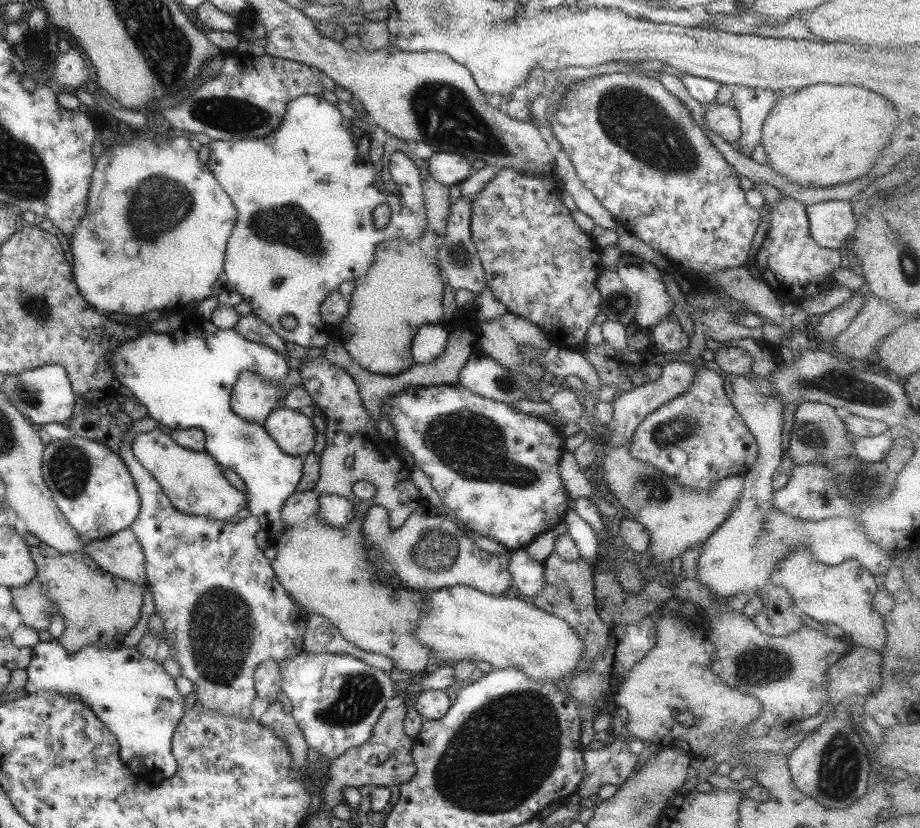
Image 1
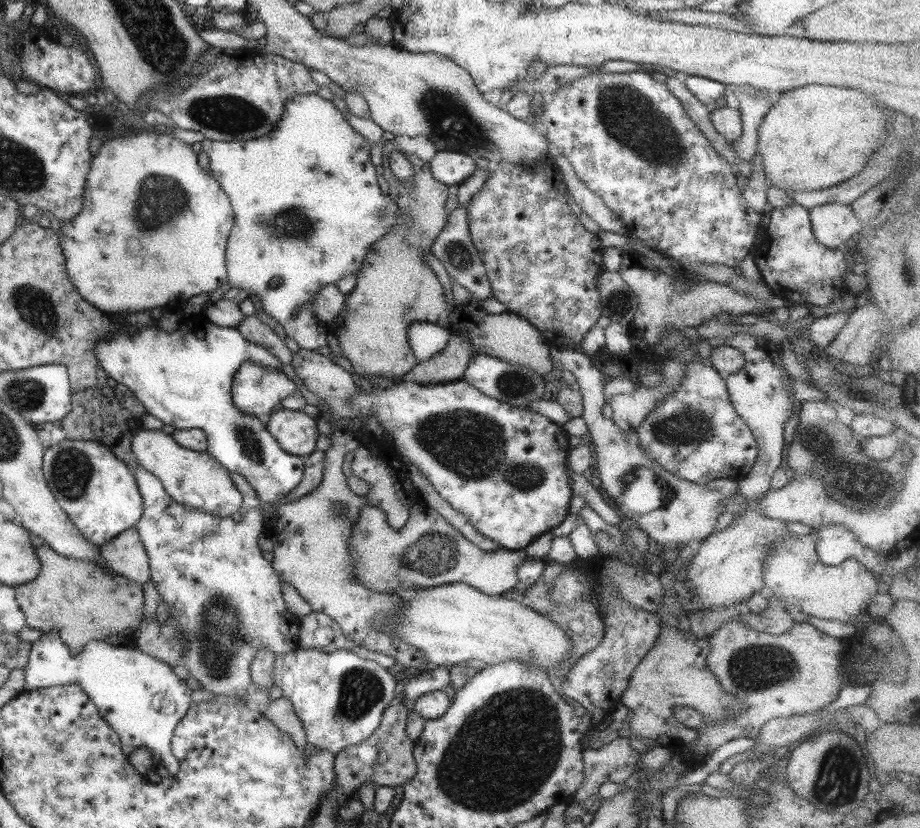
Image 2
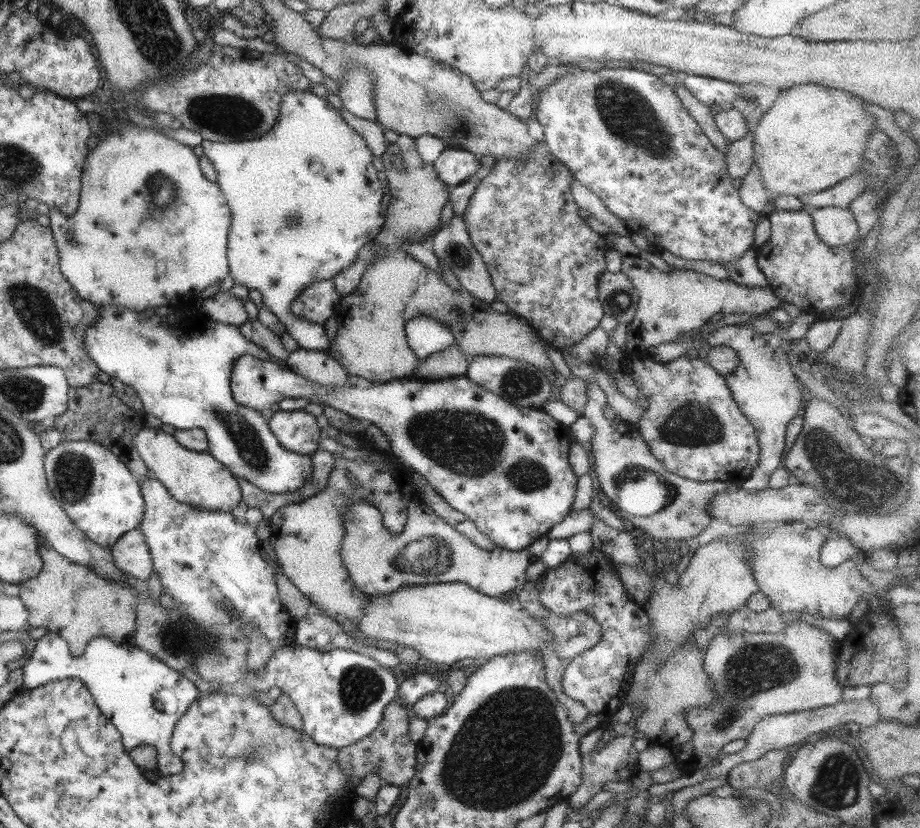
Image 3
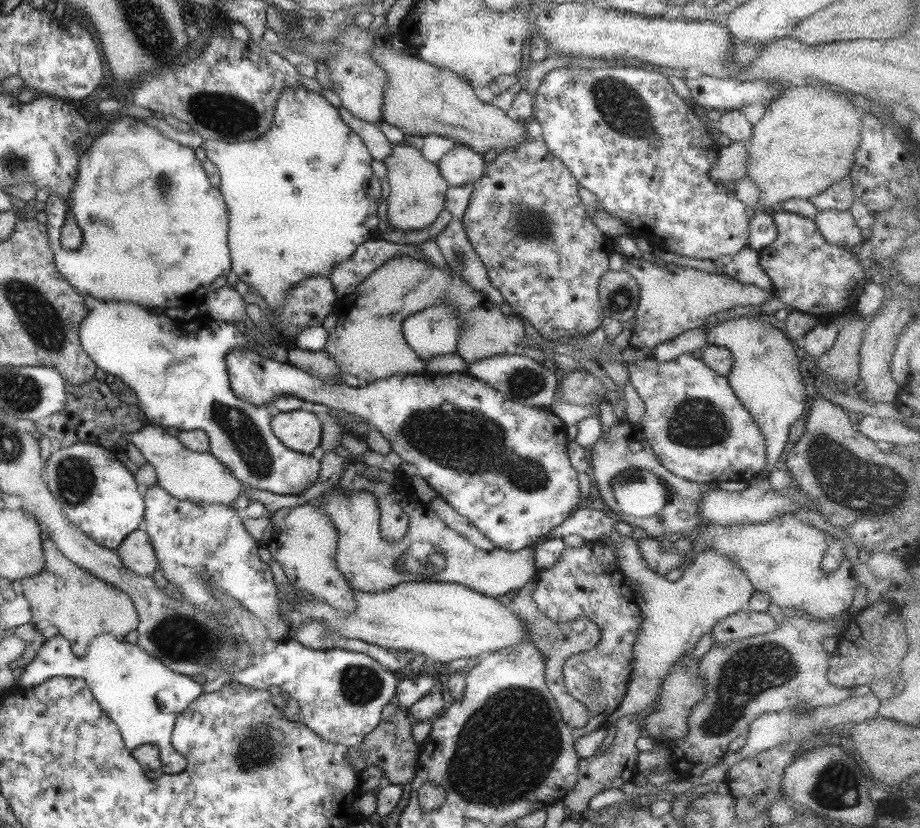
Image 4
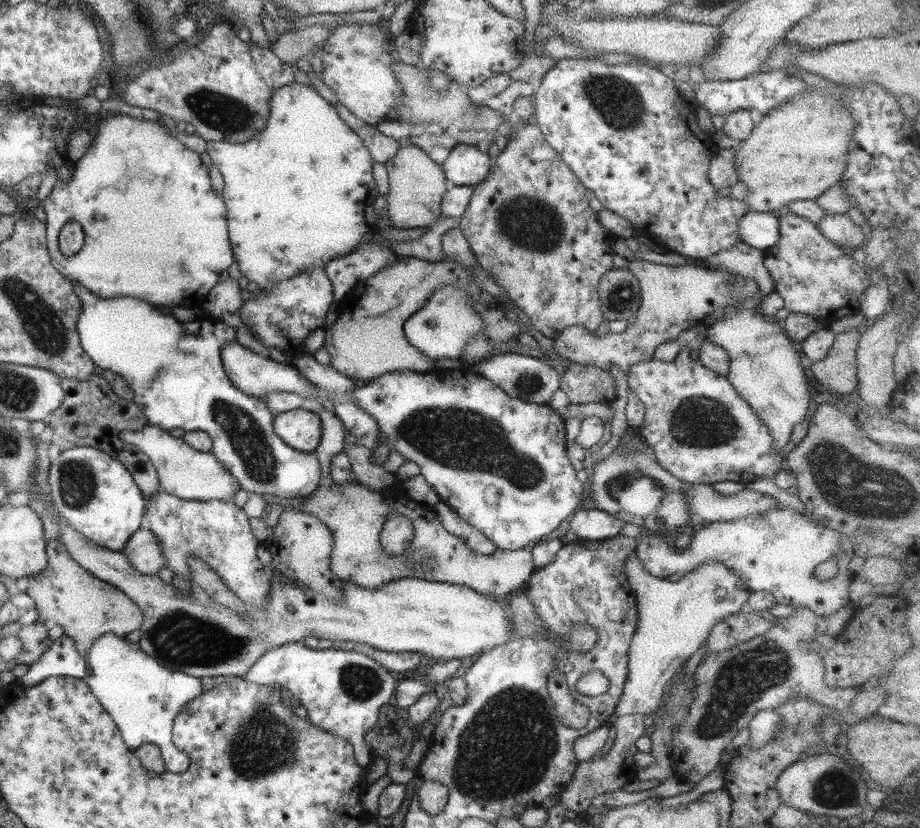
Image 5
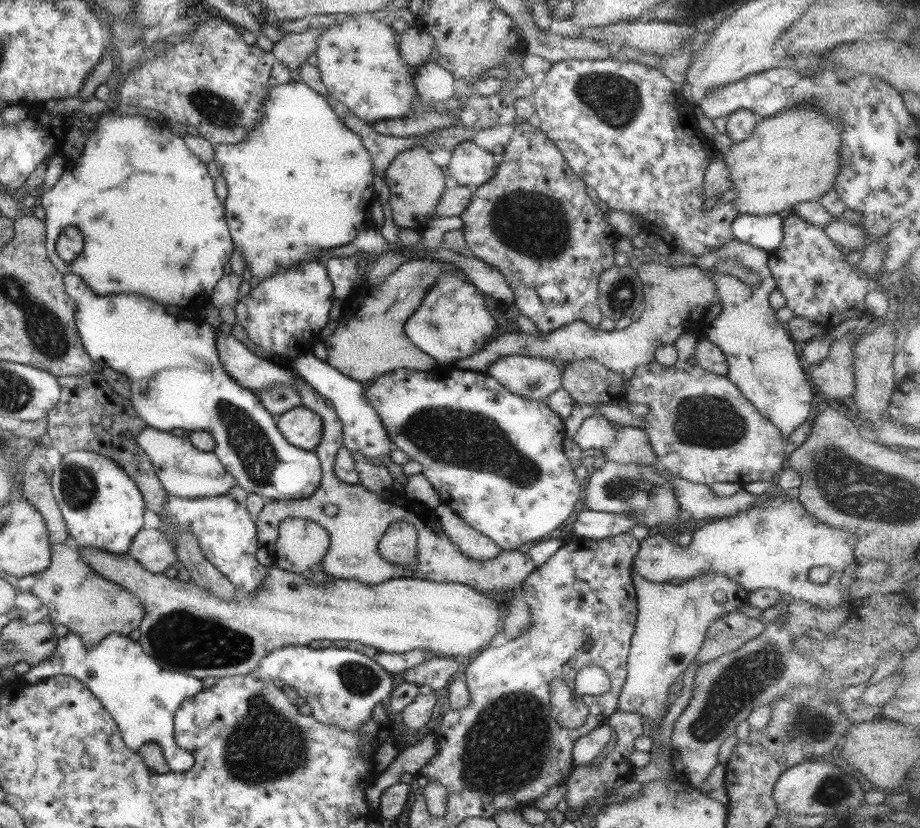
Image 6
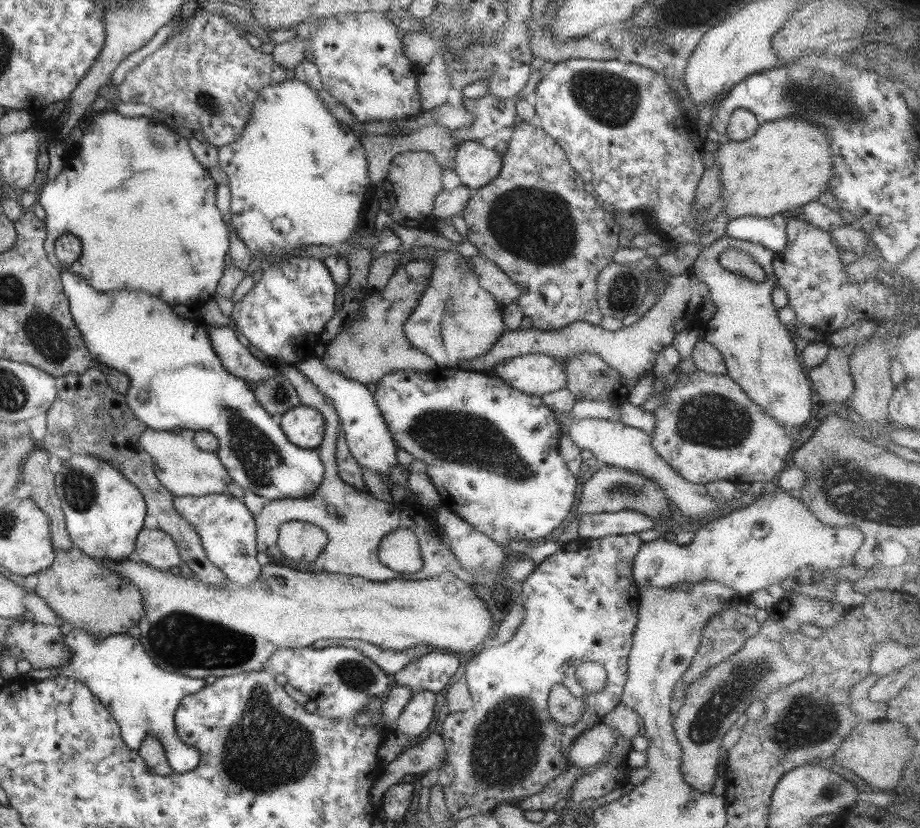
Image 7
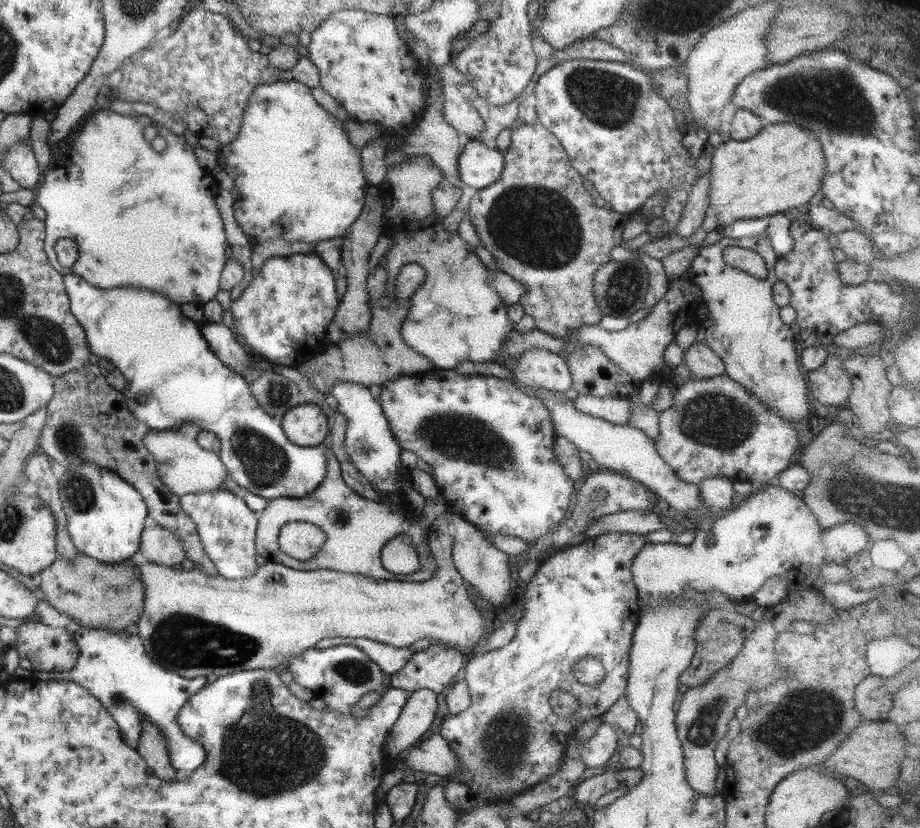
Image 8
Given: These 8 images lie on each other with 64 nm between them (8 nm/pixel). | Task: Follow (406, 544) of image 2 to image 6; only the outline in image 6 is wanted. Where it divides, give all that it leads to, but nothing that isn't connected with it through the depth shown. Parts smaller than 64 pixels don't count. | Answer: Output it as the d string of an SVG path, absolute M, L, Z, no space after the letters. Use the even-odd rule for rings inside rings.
M295 372L295 386L298 394L301 396L303 406L321 416L323 422L323 434L321 436L320 444L316 447L315 453L318 456L322 470L322 480L318 490L314 492L313 496L308 499L287 499L282 501L269 500L264 506L264 509L254 518L256 528L258 530L257 538L260 547L266 547L272 557L275 556L274 545L278 539L278 530L280 524L284 521L284 517L300 517L306 520L312 520L319 526L322 526L330 536L329 551L325 554L321 565L324 567L324 572L332 577L341 577L346 580L352 580L354 577L358 582L370 584L372 586L378 585L381 582L394 578L419 578L420 580L431 580L432 582L459 582L466 586L472 587L474 590L487 595L492 595L494 592L498 594L508 594L509 590L520 586L532 571L536 569L534 561L525 549L516 551L500 551L495 557L485 561L471 561L456 545L450 542L450 538L439 527L436 513L432 509L428 509L421 503L400 501L397 499L385 500L380 498L378 494L372 494L364 486L346 484L338 480L334 475L334 463L337 452L343 447L343 424L338 418L337 412L333 407L328 407L325 398L316 392L308 382L301 376L297 376ZM332 504L338 508L338 513L335 516L327 516L324 514L324 508ZM392 522L408 522L412 524L417 532L417 558L418 562L413 567L403 567L398 563L391 563L379 553L379 543L384 536L384 532L388 530L388 526Z

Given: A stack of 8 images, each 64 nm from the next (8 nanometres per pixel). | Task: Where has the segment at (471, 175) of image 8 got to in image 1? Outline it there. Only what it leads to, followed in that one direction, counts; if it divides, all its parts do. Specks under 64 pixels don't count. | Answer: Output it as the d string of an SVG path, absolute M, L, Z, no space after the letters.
M436 152L428 161L431 177L447 187L460 184L474 172L472 164L459 154Z

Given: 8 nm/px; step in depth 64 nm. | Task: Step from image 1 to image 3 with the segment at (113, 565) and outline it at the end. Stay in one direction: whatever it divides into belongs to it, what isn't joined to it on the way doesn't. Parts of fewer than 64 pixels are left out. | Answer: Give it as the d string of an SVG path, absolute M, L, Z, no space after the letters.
M138 528L126 532L116 544L109 546L108 549L116 568L124 574L146 581L152 576L152 557L144 534Z

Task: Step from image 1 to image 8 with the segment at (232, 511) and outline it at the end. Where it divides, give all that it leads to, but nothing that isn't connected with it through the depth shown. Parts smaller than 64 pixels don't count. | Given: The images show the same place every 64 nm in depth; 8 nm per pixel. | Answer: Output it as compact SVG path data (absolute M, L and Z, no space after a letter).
M182 424L178 431L171 429L164 432L148 432L144 436L144 446L152 453L158 464L160 481L179 498L188 494L208 493L223 489L227 471L220 456L212 451L204 450L197 443L197 434L201 428L191 424Z

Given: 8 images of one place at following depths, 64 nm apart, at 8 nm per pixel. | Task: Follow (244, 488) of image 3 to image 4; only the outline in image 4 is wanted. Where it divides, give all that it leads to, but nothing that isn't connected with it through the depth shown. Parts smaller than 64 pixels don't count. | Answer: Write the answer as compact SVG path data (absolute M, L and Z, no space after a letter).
M330 451L324 453L319 462L321 464L321 472L318 472L318 480L316 480L314 489L308 488L302 494L281 497L280 495L272 494L272 492L266 492L266 490L250 488L250 486L246 486L242 494L245 494L250 501L263 504L269 517L270 514L282 510L282 508L304 506L304 504L308 504L318 498L317 492L324 494L337 486L340 476L344 474L344 466L346 466L348 461L341 458L334 451Z

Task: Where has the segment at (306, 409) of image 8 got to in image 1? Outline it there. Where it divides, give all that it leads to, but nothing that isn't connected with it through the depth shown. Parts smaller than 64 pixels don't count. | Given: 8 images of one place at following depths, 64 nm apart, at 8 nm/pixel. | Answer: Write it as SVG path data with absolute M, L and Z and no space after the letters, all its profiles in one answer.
M279 406L268 415L263 427L274 442L292 457L305 456L314 448L317 430L313 420L297 409Z

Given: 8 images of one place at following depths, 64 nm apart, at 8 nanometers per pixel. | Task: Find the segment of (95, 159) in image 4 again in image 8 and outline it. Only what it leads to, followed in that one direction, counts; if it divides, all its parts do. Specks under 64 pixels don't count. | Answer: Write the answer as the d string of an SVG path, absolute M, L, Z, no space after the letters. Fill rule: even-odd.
M105 109L98 111L94 114L93 118L90 118L86 122L83 130L78 132L78 136L74 139L74 143L68 150L62 148L62 154L58 154L58 164L49 164L48 172L44 176L44 183L38 186L35 192L34 202L41 206L46 212L46 235L47 238L43 242L43 246L46 248L47 260L49 264L58 270L63 275L65 274L77 274L80 278L83 278L86 282L89 282L92 286L98 289L106 288L146 288L146 290L152 290L152 292L158 292L158 294L164 294L166 298L170 298L172 302L178 302L178 304L186 304L186 302L194 303L207 303L214 300L214 296L220 292L220 279L224 268L226 267L226 248L227 232L223 223L223 218L218 214L218 208L216 208L216 192L218 192L218 184L216 180L212 178L212 174L208 174L208 170L204 170L202 166L198 166L198 160L194 156L194 148L190 147L184 140L184 138L178 138L174 136L171 130L164 130L160 124L150 119L149 116L138 114L138 116L122 116L115 111ZM142 130L148 130L148 134L164 134L164 142L162 144L168 144L164 148L160 148L158 152L152 150L150 142L146 140L144 132ZM61 238L67 238L74 240L78 244L79 257L74 266L70 269L66 269L60 266L55 254L55 242Z

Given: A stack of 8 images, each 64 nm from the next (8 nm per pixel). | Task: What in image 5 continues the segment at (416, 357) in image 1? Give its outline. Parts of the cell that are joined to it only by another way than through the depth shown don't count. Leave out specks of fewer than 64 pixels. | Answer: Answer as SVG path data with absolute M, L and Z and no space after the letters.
M449 280L445 282L446 285L436 290L430 300L403 324L409 344L433 361L441 358L460 359L466 343L474 340L483 327L483 320L471 306L471 300L458 291L457 285Z

